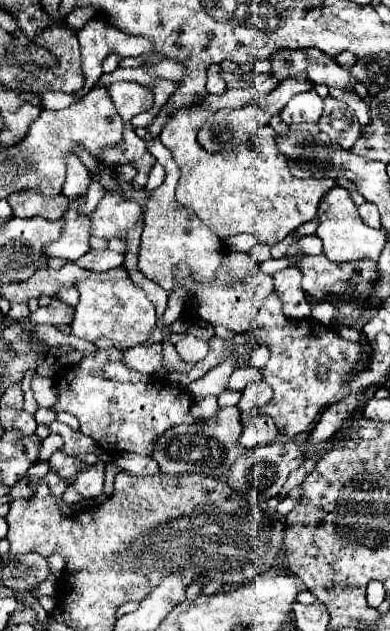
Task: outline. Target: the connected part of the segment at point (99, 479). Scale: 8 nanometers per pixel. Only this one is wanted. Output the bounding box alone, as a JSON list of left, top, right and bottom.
[73,463,105,499]

